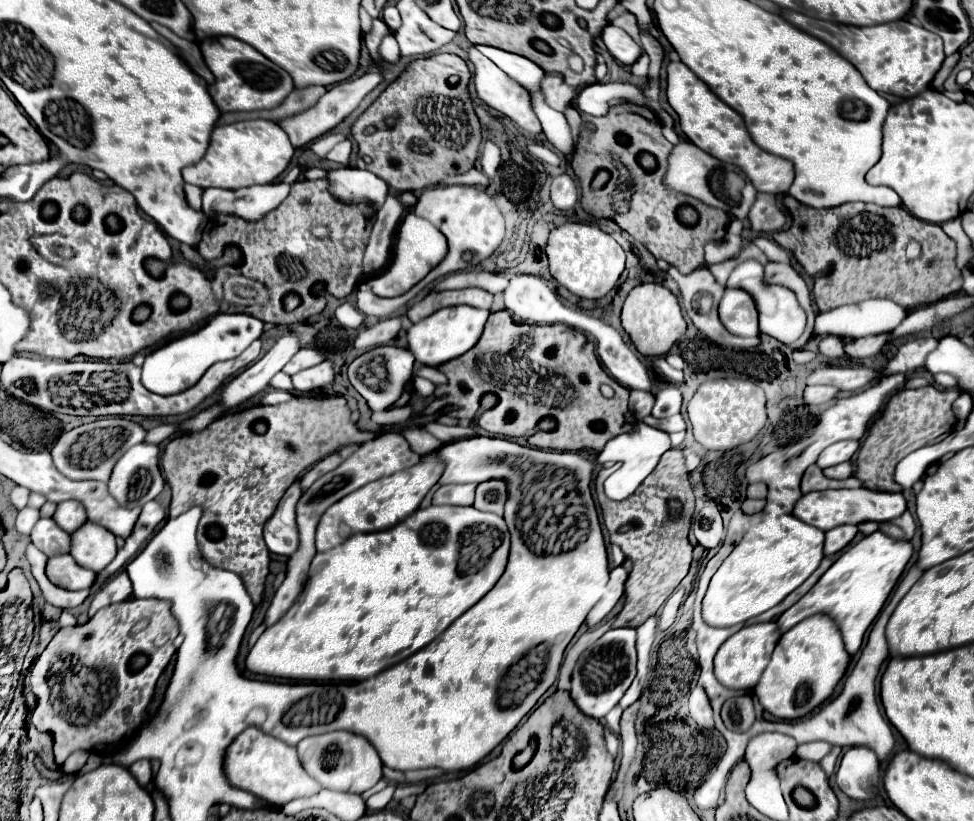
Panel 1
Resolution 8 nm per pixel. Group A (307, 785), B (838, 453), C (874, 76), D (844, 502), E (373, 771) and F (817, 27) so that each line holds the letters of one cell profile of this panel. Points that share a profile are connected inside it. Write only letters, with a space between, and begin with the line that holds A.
A
B
C F
D
E

